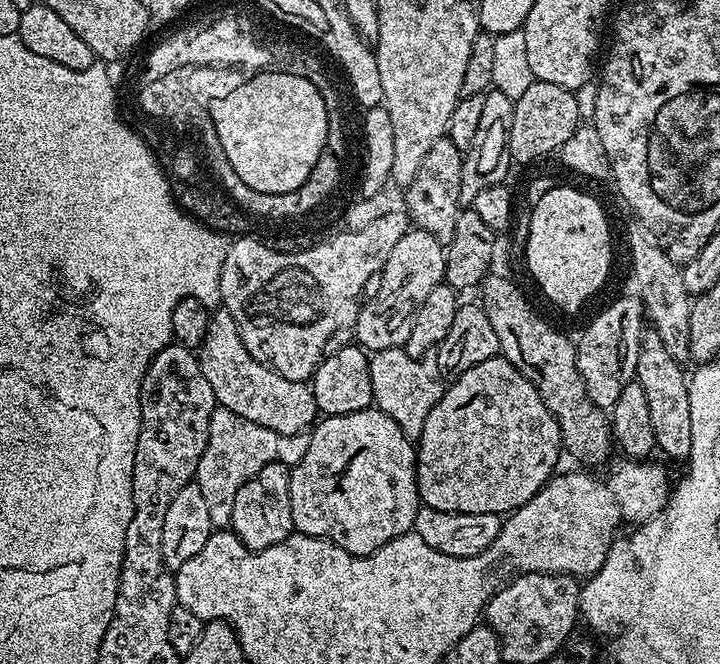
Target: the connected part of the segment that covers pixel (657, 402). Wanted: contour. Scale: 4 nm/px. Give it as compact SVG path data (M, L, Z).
M653 330L643 333L641 350L635 380L646 393L646 402L650 409L650 423L654 429L654 442L657 449L665 452L672 460L687 461L692 446L690 427L690 394L688 393L689 377L684 376L682 364L670 356L662 346L662 339Z

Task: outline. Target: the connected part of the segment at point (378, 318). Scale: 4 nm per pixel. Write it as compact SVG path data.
M413 227L390 250L384 269L380 272L382 286L372 300L361 307L354 325L355 343L369 353L381 352L387 348L403 348L410 338L412 317L426 302L434 286L445 283L444 254L446 248L438 238Z

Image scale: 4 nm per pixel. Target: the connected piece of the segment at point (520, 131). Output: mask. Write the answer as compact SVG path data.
M533 80L527 88L526 94L522 94L514 102L514 122L510 126L510 138L508 139L508 154L513 161L520 164L528 164L531 160L540 160L559 150L563 143L576 132L582 124L580 119L580 104L576 101L577 93L570 88L554 86L554 82L542 82Z

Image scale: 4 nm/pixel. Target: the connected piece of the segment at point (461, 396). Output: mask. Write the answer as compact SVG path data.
M499 354L490 357L486 362L478 362L478 366L466 370L445 387L442 398L434 406L434 410L430 410L430 414L426 414L426 426L422 426L422 434L415 445L415 450L416 485L421 505L425 508L446 510L458 514L511 514L515 512L523 504L530 502L530 498L539 494L541 486L552 479L557 471L556 463L559 462L560 456L562 457L560 431L554 414L550 414L550 410L546 410L546 402L542 402L542 398L538 398L538 390L534 390L531 382L510 361L505 360Z

